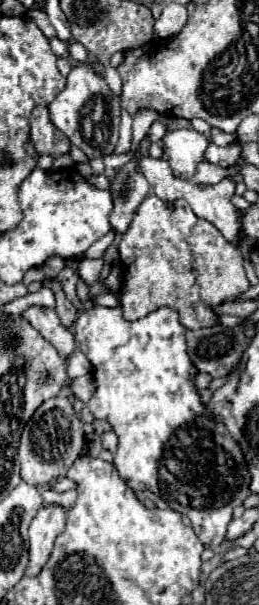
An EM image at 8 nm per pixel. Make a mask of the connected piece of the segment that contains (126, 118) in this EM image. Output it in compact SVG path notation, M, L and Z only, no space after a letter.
M123 109L121 111L121 135L115 147L115 153L125 153L131 149L131 115Z

